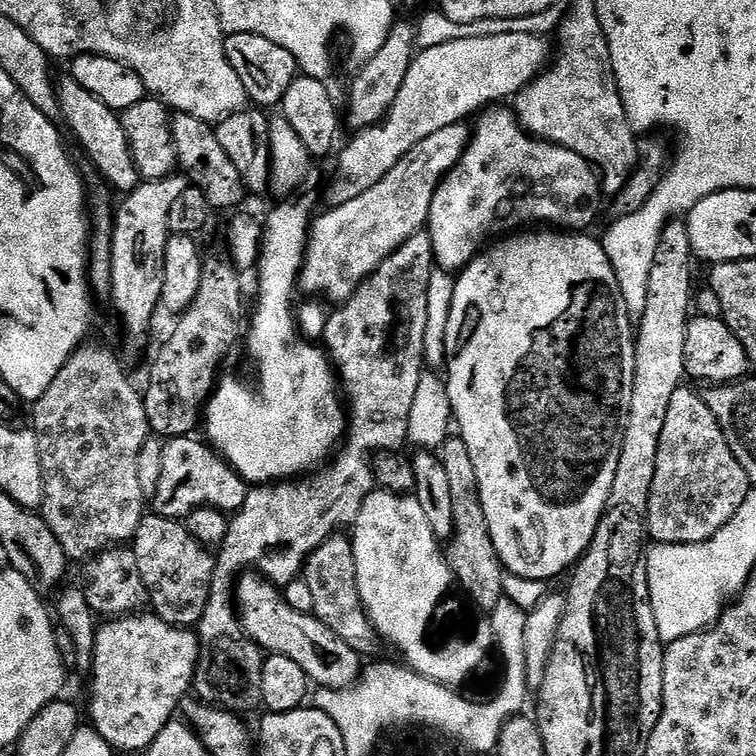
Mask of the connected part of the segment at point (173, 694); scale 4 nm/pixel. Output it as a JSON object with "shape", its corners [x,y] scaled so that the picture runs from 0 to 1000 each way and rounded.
{"shape":[[[193,812],[148,817],[127,832],[119,890],[122,922],[116,926],[116,942],[122,946],[119,958],[155,996],[189,996],[200,989],[204,976],[209,976],[220,959],[228,956],[241,927],[250,919],[259,897],[259,877],[265,869],[265,848],[258,835],[225,827],[205,812],[188,813]]]}

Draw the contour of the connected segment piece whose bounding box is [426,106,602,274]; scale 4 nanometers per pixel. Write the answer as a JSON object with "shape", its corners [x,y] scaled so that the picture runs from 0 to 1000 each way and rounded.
{"shape":[[[672,140],[647,142],[634,155],[636,159],[631,161],[630,169],[627,164],[619,197],[577,247],[563,304],[571,316],[571,335],[577,337],[578,351],[589,360],[607,361],[635,337],[643,320],[663,310],[672,310],[694,299],[729,299],[735,304],[762,310],[769,304],[782,303],[778,300],[787,294],[788,284],[794,280],[796,239],[790,224],[775,209],[759,204],[759,198],[749,198],[743,193],[729,190],[726,185],[710,185],[708,180],[698,179],[683,160],[681,147],[676,142],[667,142]]]}

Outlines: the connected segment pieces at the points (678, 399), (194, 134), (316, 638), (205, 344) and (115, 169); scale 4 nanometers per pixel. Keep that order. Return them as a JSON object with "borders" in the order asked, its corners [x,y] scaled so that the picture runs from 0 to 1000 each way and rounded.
{"borders":[[[[910,511],[892,516],[892,526],[886,526],[886,538],[881,546],[881,565],[876,569],[876,579],[870,585],[870,614],[865,616],[865,638],[860,643],[860,664],[854,684],[854,704],[864,709],[868,720],[922,720],[934,717],[987,664],[992,642],[987,622],[971,606],[960,579],[955,574],[955,563],[950,563],[950,553],[939,548],[939,537],[934,537],[930,522],[925,517],[914,519]]],[[[233,148],[226,155],[225,163],[228,185],[233,189],[233,210],[237,221],[246,229],[257,247],[267,251],[267,257],[272,257],[276,276],[316,276],[319,274],[316,270],[321,267],[323,259],[325,261],[320,230],[315,230],[310,214],[304,214],[299,198],[294,198],[294,193],[288,189],[286,181],[284,168],[245,148]]],[[[337,754],[316,763],[310,803],[323,837],[351,864],[377,868],[405,886],[409,901],[426,910],[462,910],[479,888],[479,869],[422,817],[398,807],[360,769]]],[[[278,337],[271,343],[262,389],[249,409],[237,414],[234,423],[238,425],[224,442],[222,451],[213,458],[196,492],[196,509],[188,513],[196,565],[213,578],[258,573],[275,525],[280,522],[292,496],[291,480],[300,474],[307,454],[316,444],[319,448],[320,430],[325,423],[323,381],[317,377],[320,365],[298,340],[296,344]]],[[[85,98],[74,106],[74,128],[79,136],[79,151],[83,163],[90,163],[93,173],[101,179],[116,212],[124,221],[132,222],[138,238],[159,257],[176,254],[188,242],[183,225],[177,220],[177,209],[172,198],[172,188],[167,183],[167,172],[161,167],[157,152],[146,140],[140,140],[119,119],[103,114],[103,108],[93,98]]]]}

